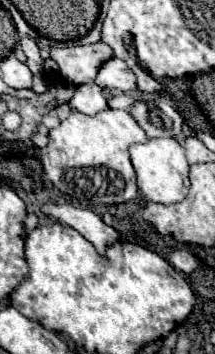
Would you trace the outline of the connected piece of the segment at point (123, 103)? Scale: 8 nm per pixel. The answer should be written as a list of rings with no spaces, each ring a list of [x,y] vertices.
[[[120,94],[115,97],[108,98],[108,107],[112,109],[125,109],[129,110],[135,100],[126,94]]]

